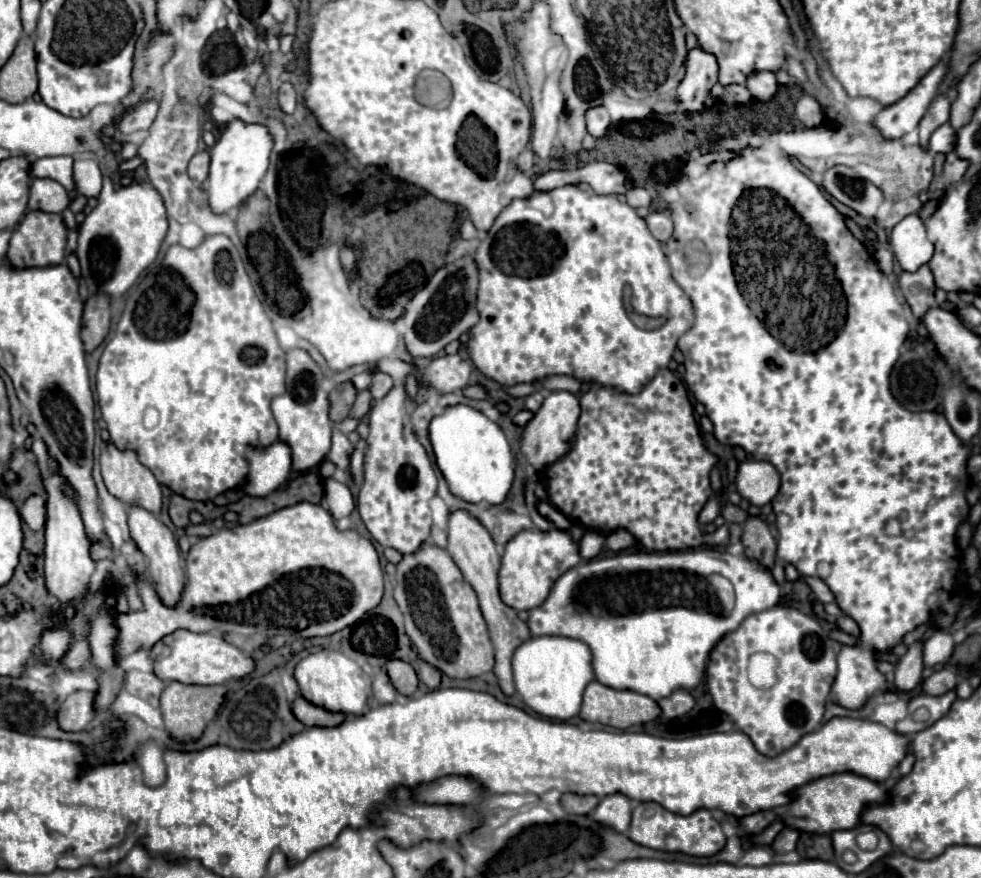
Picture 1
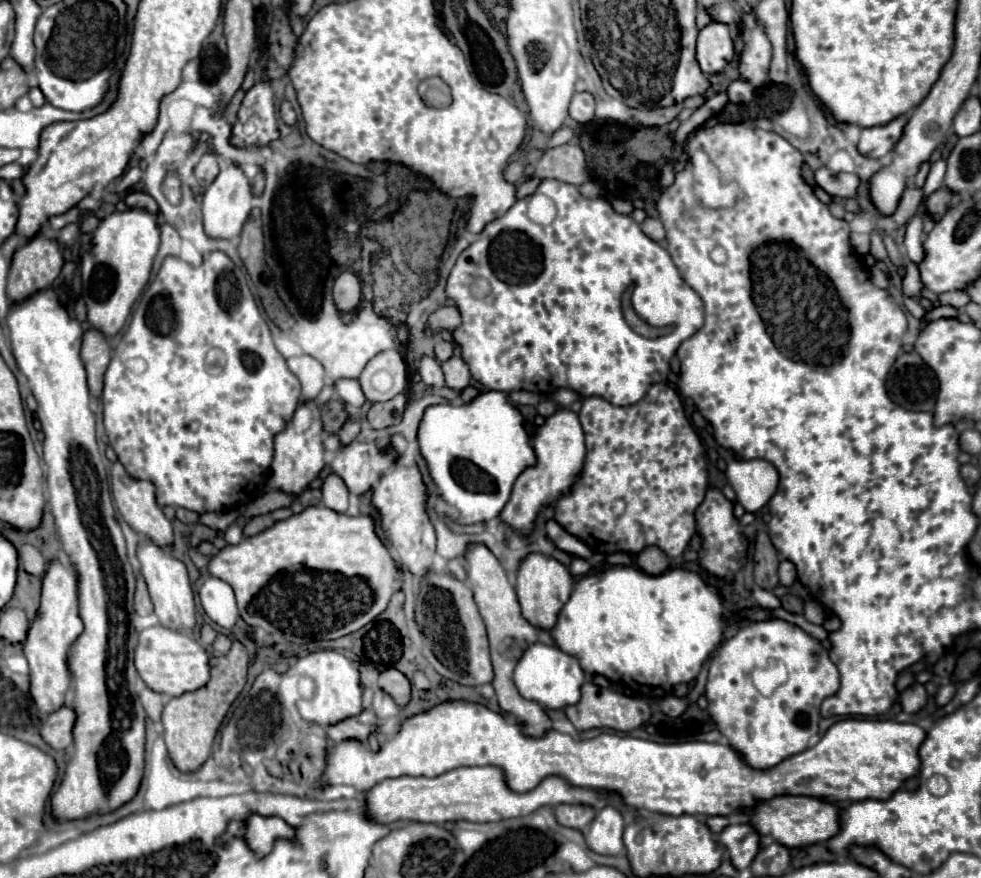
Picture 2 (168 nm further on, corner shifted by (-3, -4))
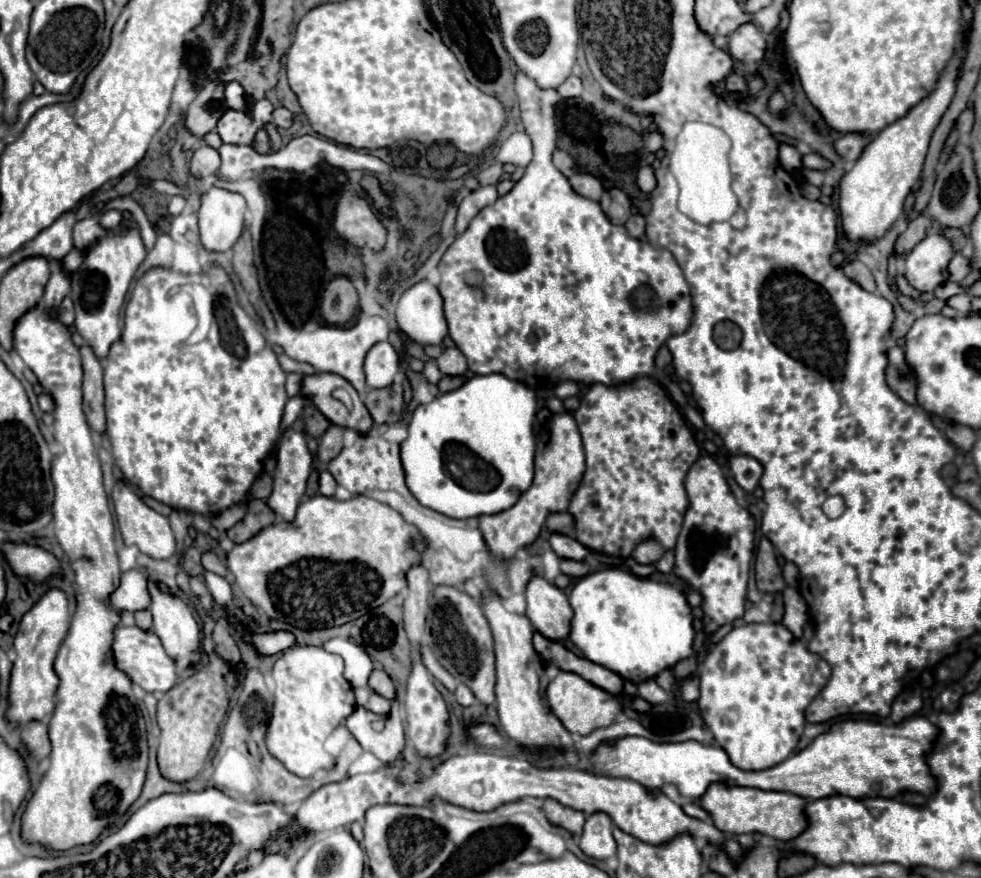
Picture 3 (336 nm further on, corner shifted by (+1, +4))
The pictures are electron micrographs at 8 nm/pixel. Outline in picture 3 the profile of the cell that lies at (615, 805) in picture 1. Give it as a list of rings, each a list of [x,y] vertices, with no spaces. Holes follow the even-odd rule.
[[[603,812],[591,814],[585,822],[585,830],[579,842],[579,848],[589,856],[597,860],[607,860],[615,854],[615,840],[611,834],[611,818]]]

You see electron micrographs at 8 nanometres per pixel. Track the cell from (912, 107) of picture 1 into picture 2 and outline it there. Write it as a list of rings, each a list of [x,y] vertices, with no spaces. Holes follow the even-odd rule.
[[[901,114],[901,116],[893,118],[891,122],[887,122],[885,126],[863,128],[861,140],[857,144],[859,152],[863,156],[883,158],[885,154],[889,154],[895,148],[897,140],[901,140],[901,132],[905,130],[905,124],[907,124],[907,116]]]

